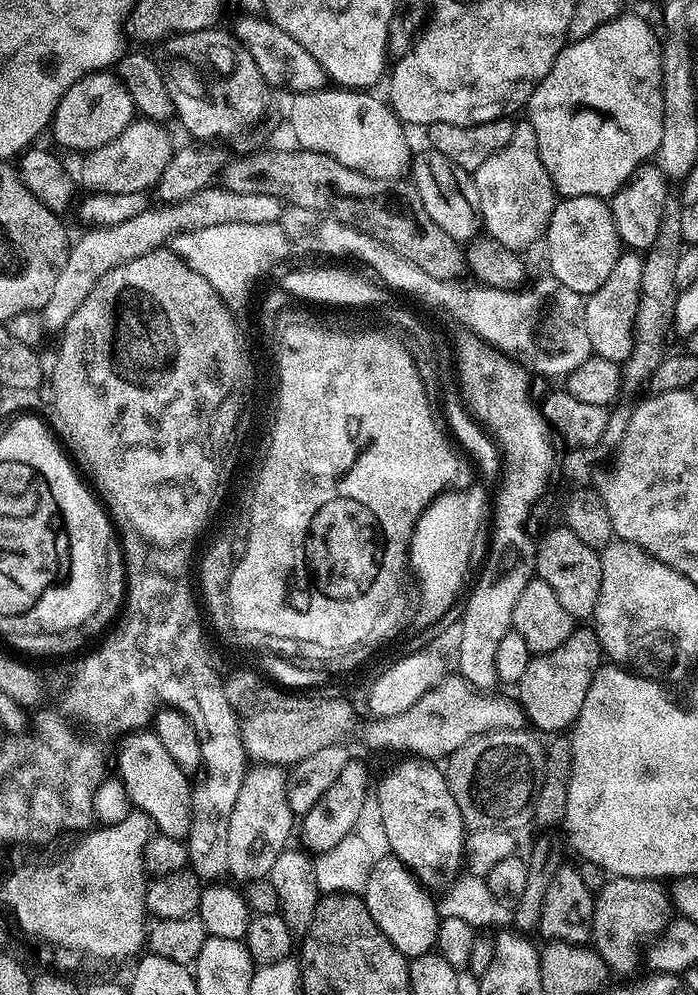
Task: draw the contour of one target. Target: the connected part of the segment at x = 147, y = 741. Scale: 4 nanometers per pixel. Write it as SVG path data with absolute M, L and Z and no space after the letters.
M132 730L121 740L124 741L116 756L116 768L120 771L118 779L124 784L126 794L130 794L133 809L145 812L159 835L184 840L191 830L192 820L193 785L190 783L189 773L183 772L178 762L170 758L169 752L151 730Z

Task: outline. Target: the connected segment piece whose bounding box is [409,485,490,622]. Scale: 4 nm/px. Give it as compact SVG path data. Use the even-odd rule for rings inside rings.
M484 485L480 492L472 492L469 487L457 493L446 490L436 496L416 520L409 548L409 565L418 574L418 598L420 604L414 616L432 616L436 622L444 618L448 604L452 603L468 572L476 536L480 523L486 514L486 501L490 494ZM424 520L440 520L440 524L424 524ZM452 520L452 524L444 524ZM435 604L435 605L433 605Z

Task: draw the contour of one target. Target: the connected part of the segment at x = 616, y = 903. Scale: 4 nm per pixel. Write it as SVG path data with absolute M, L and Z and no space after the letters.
M638 874L632 876L616 876L605 879L599 892L595 893L594 914L592 915L592 938L596 952L604 959L609 973L620 976L628 976L639 964L642 964L642 957L646 949L656 940L658 936L668 927L670 917L673 915L674 904L670 899L670 892L659 880L643 880Z

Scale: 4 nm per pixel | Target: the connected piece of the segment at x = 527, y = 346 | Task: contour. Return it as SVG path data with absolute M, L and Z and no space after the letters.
M378 242L375 245L375 255L363 257L362 262L383 281L380 282L387 289L398 290L428 306L448 312L456 321L468 328L466 330L477 339L482 340L495 351L515 359L517 363L522 364L535 375L538 373L544 376L567 377L593 355L590 338L587 337L585 297L551 276L545 276L530 286L519 286L515 289L498 289L472 280L464 282L462 278L435 279L433 275L426 274L421 268L413 268L409 261L402 258L393 248L388 248L384 243Z

